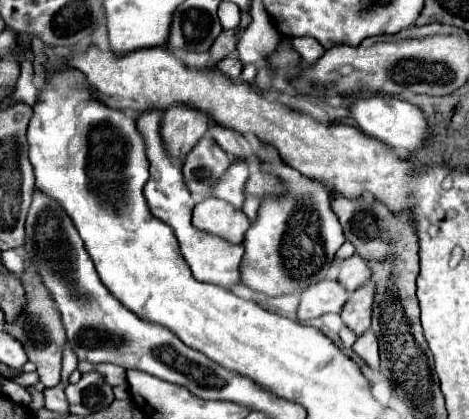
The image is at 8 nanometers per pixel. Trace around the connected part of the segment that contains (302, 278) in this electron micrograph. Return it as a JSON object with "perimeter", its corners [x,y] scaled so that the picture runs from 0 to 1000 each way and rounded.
{"perimeter":[[[578,348],[561,353],[561,382],[582,396],[586,420],[612,444],[612,458],[595,477],[565,473],[548,525],[527,549],[514,673],[569,706],[595,706],[689,668],[714,601],[731,587],[736,563],[714,506],[706,501],[706,473],[689,439],[608,396]]]}

